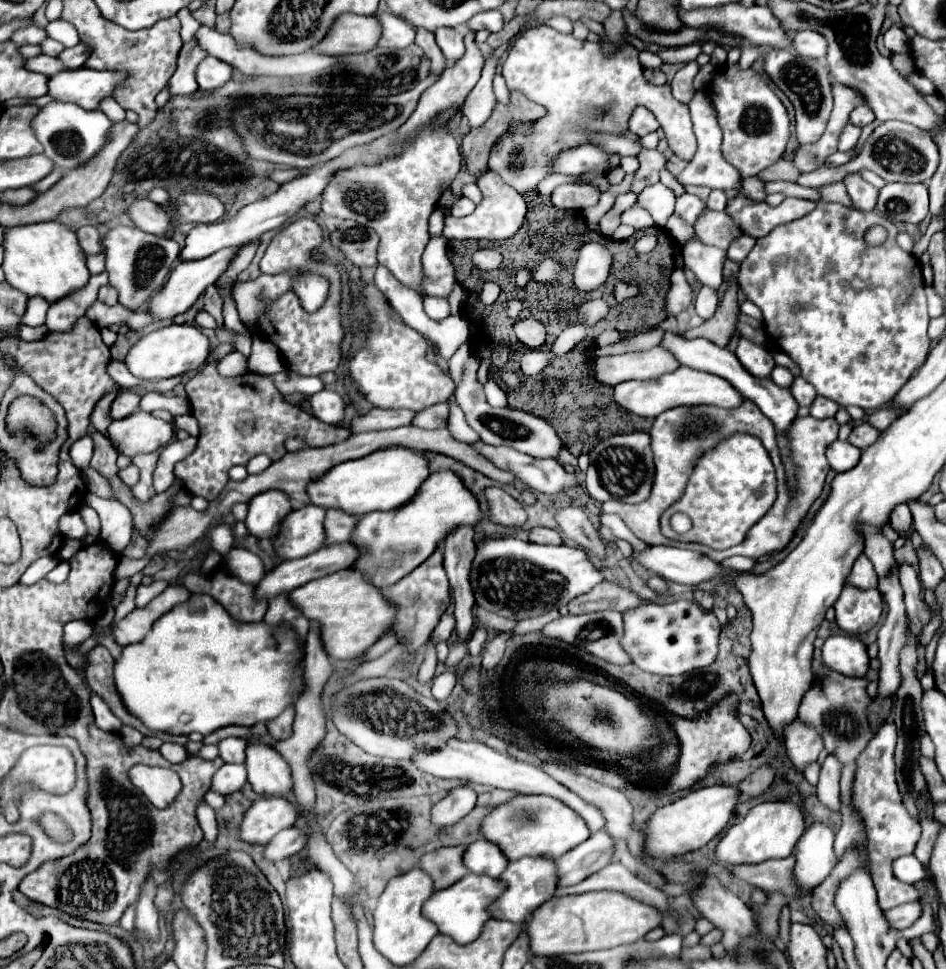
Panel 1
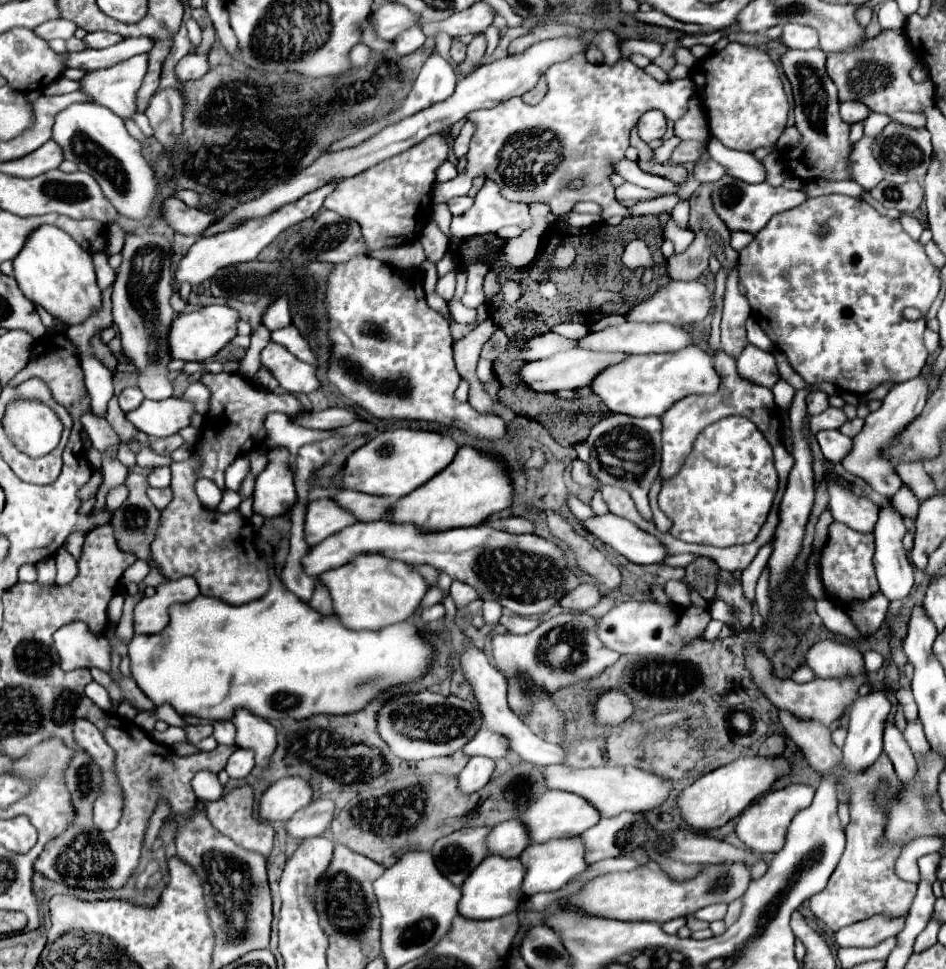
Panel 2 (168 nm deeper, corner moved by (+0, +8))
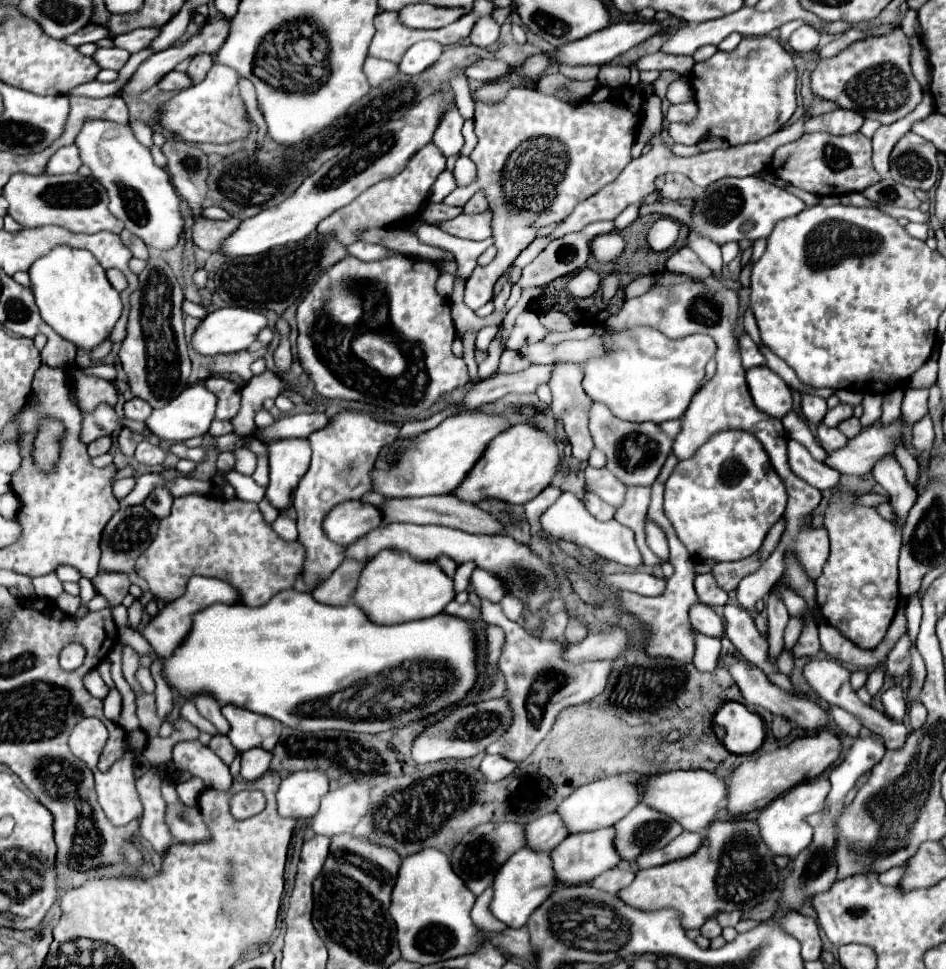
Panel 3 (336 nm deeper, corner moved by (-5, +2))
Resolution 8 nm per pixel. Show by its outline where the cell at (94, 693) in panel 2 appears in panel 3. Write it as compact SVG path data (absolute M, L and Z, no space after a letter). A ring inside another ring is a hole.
M98 670L90 672L90 674L84 678L84 684L86 684L86 690L90 690L90 694L96 696L96 698L100 698L100 700L104 700L104 698L108 696L108 686L106 686L104 680L100 678Z

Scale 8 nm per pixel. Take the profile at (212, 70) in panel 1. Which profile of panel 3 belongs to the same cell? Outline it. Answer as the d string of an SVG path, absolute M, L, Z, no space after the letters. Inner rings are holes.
M172 70L168 72L160 82L158 86L162 90L184 90L184 88L190 88L194 82L192 78L188 76L188 72L178 72L178 70Z

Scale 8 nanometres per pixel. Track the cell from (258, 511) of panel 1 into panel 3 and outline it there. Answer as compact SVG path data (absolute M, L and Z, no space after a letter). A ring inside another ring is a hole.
M286 438L268 446L270 460L270 484L266 488L266 500L280 512L292 506L292 494L298 480L306 474L310 464L310 444L306 438Z

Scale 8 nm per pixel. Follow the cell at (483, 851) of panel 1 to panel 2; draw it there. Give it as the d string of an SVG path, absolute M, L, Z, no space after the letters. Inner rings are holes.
M519 818L497 824L489 834L491 854L505 854L509 858L517 858L529 844L531 844L529 830Z

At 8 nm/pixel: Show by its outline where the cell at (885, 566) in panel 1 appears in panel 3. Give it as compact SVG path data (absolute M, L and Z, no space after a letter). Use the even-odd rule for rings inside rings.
M788 440L788 460L794 474L802 476L802 480L818 490L830 490L830 486L836 488L840 484L840 472L816 462L810 452L796 440Z

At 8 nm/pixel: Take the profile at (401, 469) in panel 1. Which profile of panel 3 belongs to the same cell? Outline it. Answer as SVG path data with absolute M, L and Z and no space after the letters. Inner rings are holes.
M472 412L450 416L438 424L438 428L422 432L422 436L398 436L392 444L382 448L378 460L374 462L374 472L370 474L374 492L388 498L450 494L482 456L486 444L508 426L510 424L502 416Z

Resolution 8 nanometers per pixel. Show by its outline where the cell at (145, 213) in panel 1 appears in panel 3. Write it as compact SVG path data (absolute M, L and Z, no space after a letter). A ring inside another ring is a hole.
M194 216L194 226L192 226L192 240L198 248L218 252L218 246L224 238L228 238L236 228L240 220L238 218L228 218L228 220L210 220L204 216Z

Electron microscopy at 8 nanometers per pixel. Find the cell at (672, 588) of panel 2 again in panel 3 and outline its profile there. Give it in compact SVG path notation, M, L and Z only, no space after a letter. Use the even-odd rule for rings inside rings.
M694 604L690 608L690 622L698 632L702 632L706 636L718 636L720 638L724 632L722 618L718 614L714 614L712 608L706 604Z

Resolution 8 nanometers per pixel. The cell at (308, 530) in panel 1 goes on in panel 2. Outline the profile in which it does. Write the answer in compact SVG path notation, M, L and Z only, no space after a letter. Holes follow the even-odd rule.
M313 500L307 508L305 518L305 540L309 546L317 546L325 538L329 538L335 532L341 532L343 528L355 524L357 518L349 512L337 506L333 500Z

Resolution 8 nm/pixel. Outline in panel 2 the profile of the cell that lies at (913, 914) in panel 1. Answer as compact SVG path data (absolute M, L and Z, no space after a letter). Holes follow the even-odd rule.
M873 916L873 918L867 918L865 922L855 922L851 926L841 928L835 934L835 940L841 948L847 948L847 946L871 948L891 936L897 936L903 930L903 922L905 920L901 920L901 918L899 918L899 922L891 922L889 918Z

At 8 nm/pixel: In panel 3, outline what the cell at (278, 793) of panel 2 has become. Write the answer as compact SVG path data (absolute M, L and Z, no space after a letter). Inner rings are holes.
M300 770L286 776L276 794L278 814L286 818L312 818L318 812L322 796L328 792L328 778L318 770Z

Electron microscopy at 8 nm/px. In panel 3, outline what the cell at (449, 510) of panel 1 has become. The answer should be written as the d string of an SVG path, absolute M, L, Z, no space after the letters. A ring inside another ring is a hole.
M518 424L498 434L482 454L482 460L474 464L474 472L452 492L462 502L478 504L482 500L500 500L510 506L524 506L534 500L554 478L560 456L558 448L544 430L530 424Z

